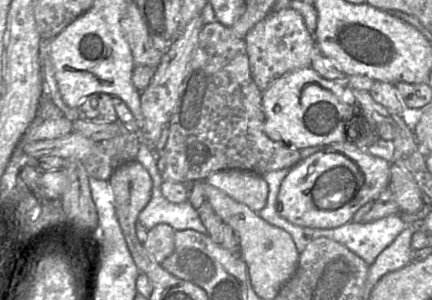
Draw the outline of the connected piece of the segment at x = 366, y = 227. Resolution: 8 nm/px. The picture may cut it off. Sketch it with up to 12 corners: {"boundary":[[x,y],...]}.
{"boundary":[[398,215],[305,228],[371,265],[407,227]]}

